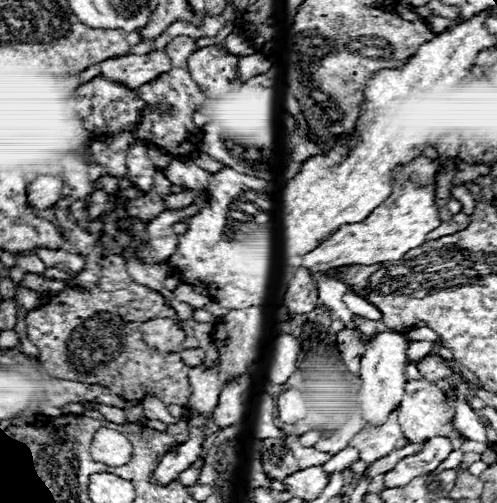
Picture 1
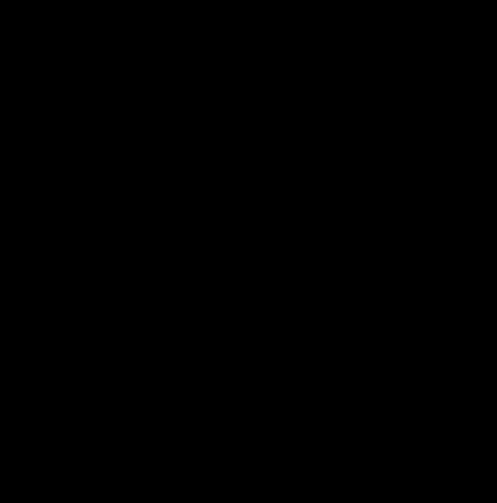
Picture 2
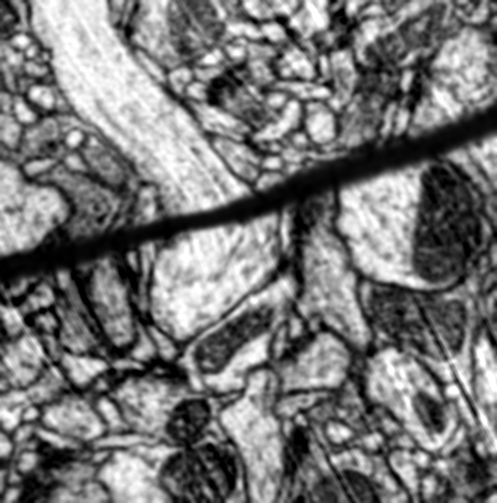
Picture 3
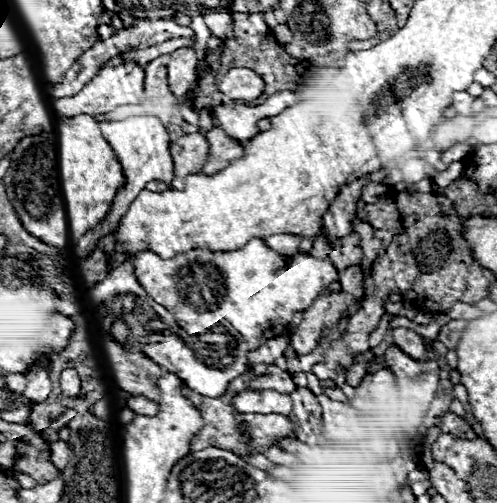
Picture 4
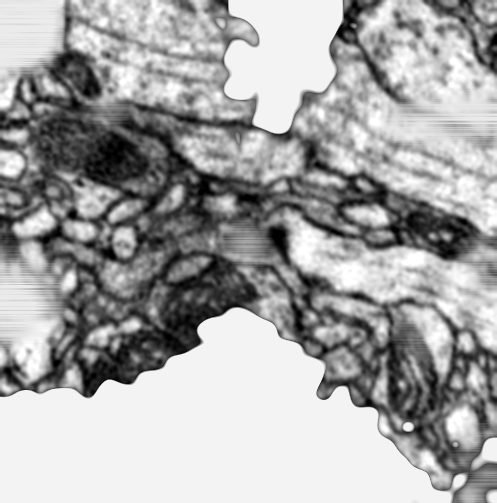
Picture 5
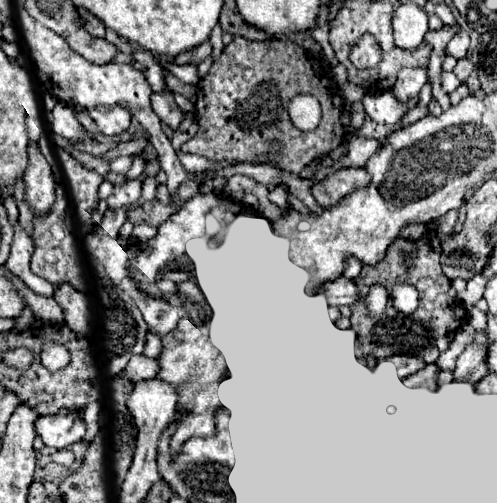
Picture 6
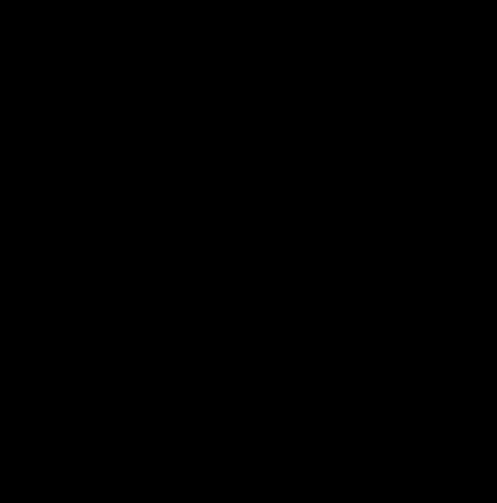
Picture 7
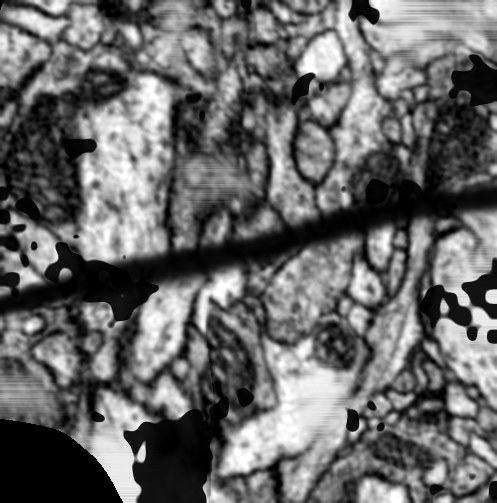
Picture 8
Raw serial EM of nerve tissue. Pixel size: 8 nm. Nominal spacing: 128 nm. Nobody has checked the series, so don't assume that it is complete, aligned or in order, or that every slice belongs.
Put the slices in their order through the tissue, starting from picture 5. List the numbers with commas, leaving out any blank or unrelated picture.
5, 8, 3, 4, 6, 1

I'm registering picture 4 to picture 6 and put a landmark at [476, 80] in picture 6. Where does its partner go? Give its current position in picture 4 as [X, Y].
[491, 75]

